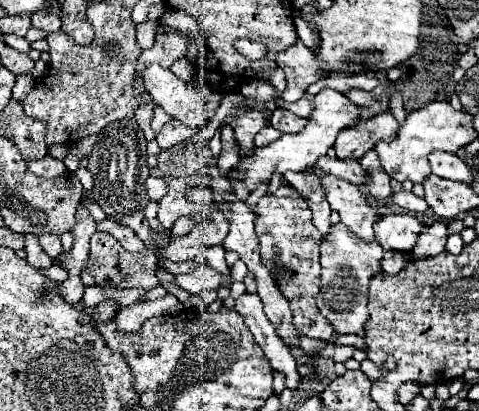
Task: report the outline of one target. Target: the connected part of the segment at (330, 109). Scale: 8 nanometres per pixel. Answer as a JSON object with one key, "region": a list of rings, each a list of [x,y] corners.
{"region":[[[322,89],[318,95],[314,95],[314,111],[312,115],[308,117],[308,123],[306,127],[296,133],[296,135],[280,135],[280,139],[272,141],[270,145],[266,147],[256,147],[250,155],[242,157],[242,161],[238,163],[238,167],[232,171],[236,175],[236,179],[232,179],[232,193],[246,201],[248,195],[270,181],[272,173],[278,171],[278,173],[286,173],[286,171],[304,171],[306,167],[312,167],[314,161],[324,155],[328,151],[328,147],[334,145],[336,141],[336,135],[340,129],[344,127],[352,127],[358,119],[358,107],[354,103],[350,103],[350,99],[334,89]]]}

